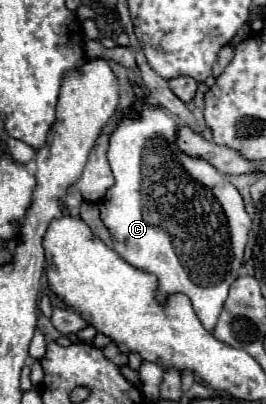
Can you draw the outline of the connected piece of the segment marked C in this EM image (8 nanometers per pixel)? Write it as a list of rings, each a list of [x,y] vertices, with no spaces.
[[[132,83],[134,103],[116,111],[116,127],[108,139],[108,165],[114,175],[114,185],[106,191],[100,205],[100,219],[112,233],[114,251],[140,271],[158,277],[156,299],[164,303],[170,295],[184,293],[206,331],[214,331],[230,285],[242,271],[244,247],[250,231],[250,217],[244,211],[244,201],[234,185],[214,169],[208,161],[190,157],[176,145],[178,121],[160,105],[154,105],[144,95],[138,83]]]

